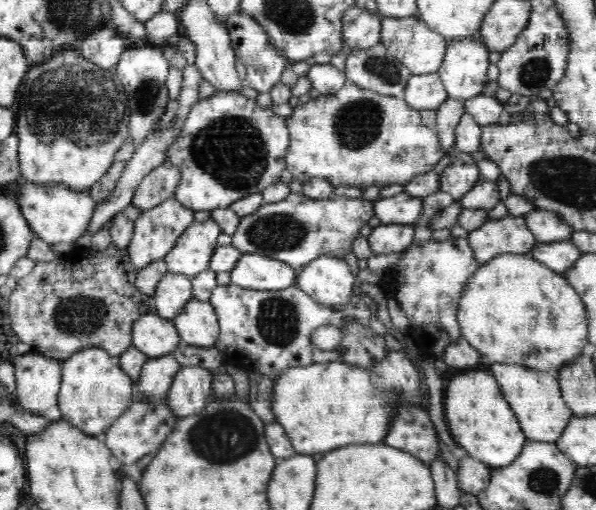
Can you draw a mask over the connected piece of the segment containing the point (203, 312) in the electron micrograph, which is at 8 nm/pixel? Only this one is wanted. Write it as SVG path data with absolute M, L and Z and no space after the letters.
M193 298L172 318L181 340L193 346L214 346L219 336L219 321L214 306Z

